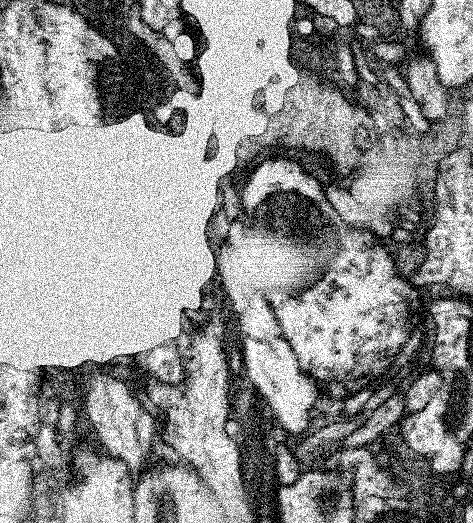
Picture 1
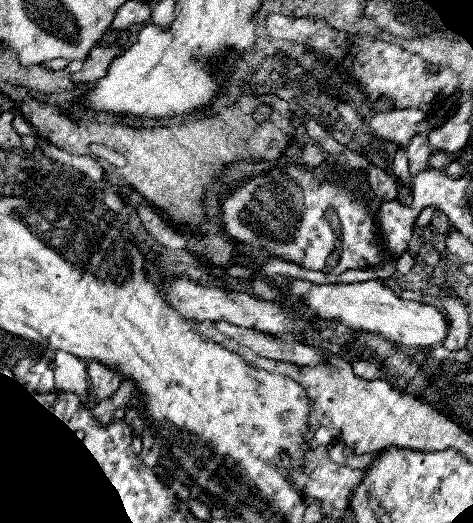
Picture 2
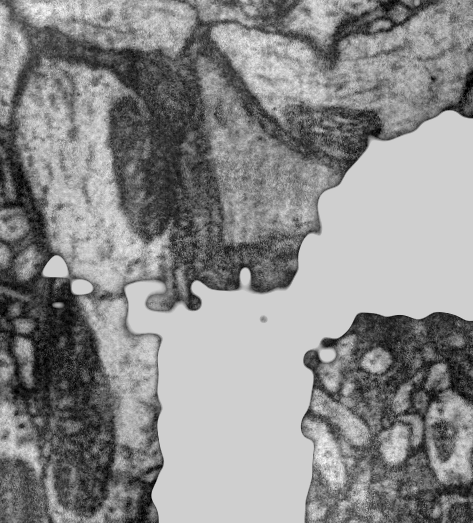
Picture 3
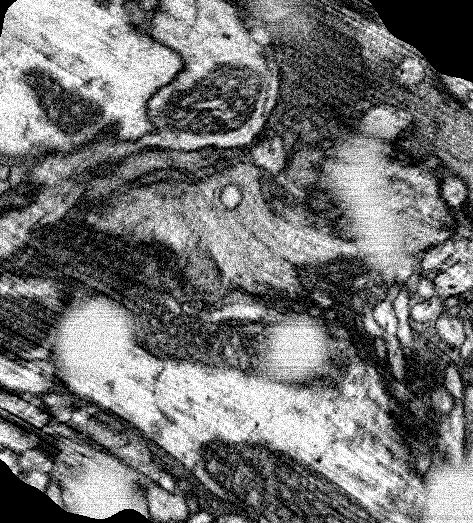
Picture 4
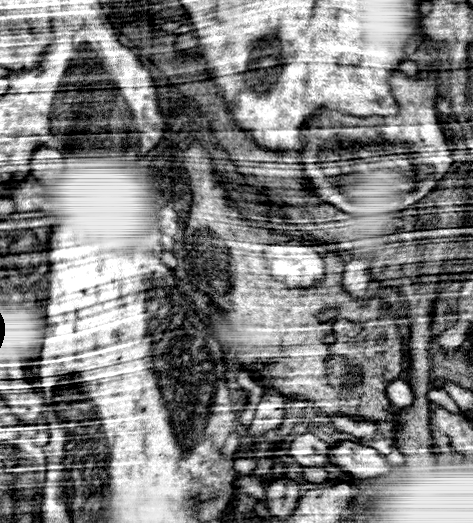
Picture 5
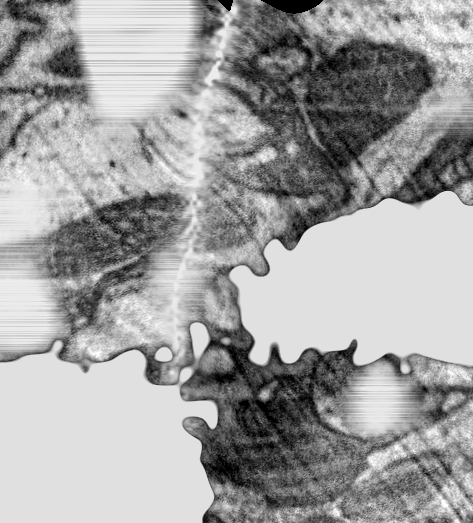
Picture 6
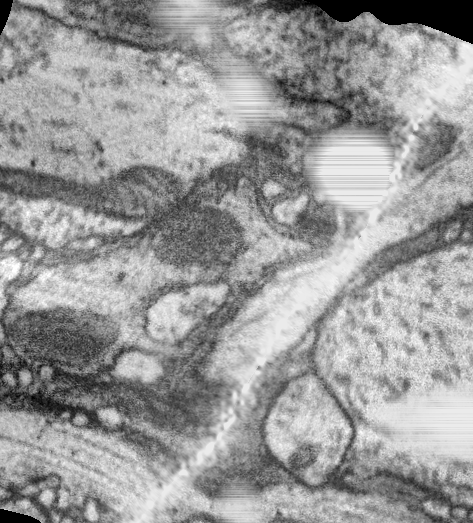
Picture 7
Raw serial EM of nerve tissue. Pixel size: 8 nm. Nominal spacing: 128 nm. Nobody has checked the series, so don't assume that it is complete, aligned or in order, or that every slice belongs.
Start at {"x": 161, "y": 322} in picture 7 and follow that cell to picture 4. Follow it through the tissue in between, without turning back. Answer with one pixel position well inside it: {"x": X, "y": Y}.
{"x": 231, "y": 196}

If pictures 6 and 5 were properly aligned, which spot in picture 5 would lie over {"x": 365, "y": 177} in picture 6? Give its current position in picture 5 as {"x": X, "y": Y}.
{"x": 171, "y": 134}

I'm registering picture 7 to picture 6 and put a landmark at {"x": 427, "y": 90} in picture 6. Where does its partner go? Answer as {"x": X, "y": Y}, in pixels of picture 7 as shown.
{"x": 470, "y": 162}

